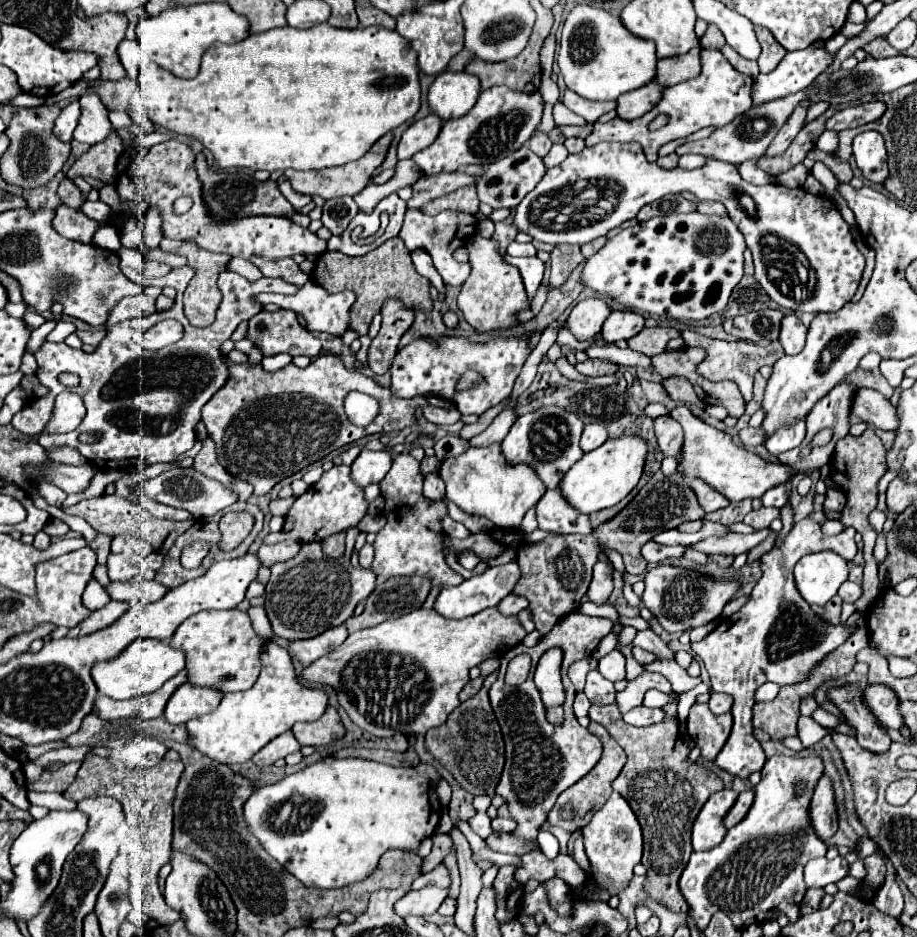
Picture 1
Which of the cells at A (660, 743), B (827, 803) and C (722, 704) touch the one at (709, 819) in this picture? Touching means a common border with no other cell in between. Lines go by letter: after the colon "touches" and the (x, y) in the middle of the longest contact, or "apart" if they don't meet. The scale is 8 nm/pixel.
A: touches (696, 818)
B: apart
C: apart

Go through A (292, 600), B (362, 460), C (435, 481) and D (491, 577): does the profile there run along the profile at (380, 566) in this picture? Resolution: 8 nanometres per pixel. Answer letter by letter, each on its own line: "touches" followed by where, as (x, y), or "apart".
A: touches (374, 573)
B: touches (388, 470)
C: touches (426, 495)
D: touches (454, 585)

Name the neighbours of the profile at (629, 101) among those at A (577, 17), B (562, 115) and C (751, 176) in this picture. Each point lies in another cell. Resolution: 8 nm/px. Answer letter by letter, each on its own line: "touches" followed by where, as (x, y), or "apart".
A: touches (634, 89)
B: apart
C: apart

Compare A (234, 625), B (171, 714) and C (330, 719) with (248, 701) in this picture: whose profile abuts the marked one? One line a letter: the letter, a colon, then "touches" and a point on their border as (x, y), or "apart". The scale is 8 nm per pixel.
A: touches (256, 678)
B: touches (206, 713)
C: touches (309, 721)

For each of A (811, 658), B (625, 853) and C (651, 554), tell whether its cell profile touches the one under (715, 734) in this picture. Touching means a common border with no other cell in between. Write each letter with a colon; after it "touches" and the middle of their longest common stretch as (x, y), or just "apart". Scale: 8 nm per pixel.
A: touches (727, 739)
B: apart
C: apart

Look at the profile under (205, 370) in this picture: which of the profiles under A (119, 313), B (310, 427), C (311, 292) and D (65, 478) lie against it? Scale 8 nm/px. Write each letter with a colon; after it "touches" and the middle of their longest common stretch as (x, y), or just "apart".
A: touches (129, 319)
B: touches (217, 389)
C: touches (273, 292)
D: touches (93, 465)

